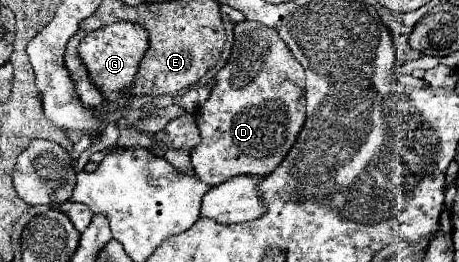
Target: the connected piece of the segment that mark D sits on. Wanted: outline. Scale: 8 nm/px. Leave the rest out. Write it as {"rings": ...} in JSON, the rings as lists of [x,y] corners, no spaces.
{"rings":[[[249,22],[235,26],[235,42],[229,62],[219,70],[217,84],[209,100],[195,112],[197,126],[201,130],[201,144],[191,152],[191,164],[201,182],[217,186],[231,176],[271,174],[283,160],[283,156],[295,144],[305,122],[305,72],[293,58],[287,44],[279,34],[261,22]]]}

